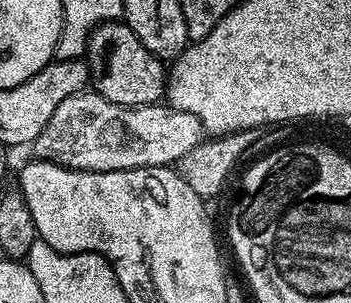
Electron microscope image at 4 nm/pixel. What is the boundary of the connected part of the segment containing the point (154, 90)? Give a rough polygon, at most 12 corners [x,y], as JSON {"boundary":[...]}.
{"boundary":[[124,21],[89,32],[92,90],[127,107],[160,104],[167,67]]}

